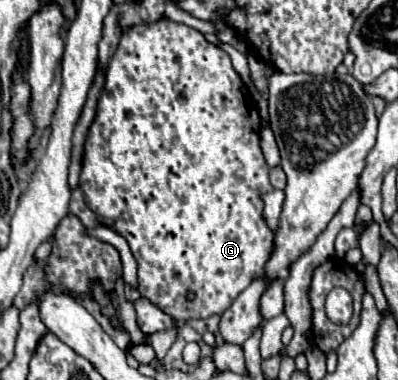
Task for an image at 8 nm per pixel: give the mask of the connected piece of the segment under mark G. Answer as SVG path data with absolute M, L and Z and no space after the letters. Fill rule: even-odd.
M168 19L134 25L128 33L124 33L116 53L108 63L106 83L102 89L102 105L98 101L96 119L90 125L84 143L80 189L84 193L88 209L96 215L96 219L128 241L128 247L138 263L138 291L142 297L146 297L158 309L162 309L178 321L222 315L222 311L226 311L226 307L230 307L230 303L250 285L250 275L254 275L254 271L262 271L262 263L266 263L266 251L270 251L270 243L274 239L272 229L266 225L262 217L264 201L258 197L260 193L272 191L268 179L268 165L260 149L260 115L256 101L248 93L240 75L234 71L230 55L206 41L206 37L200 31L184 23L172 23ZM186 291L194 291L196 299L188 301Z

